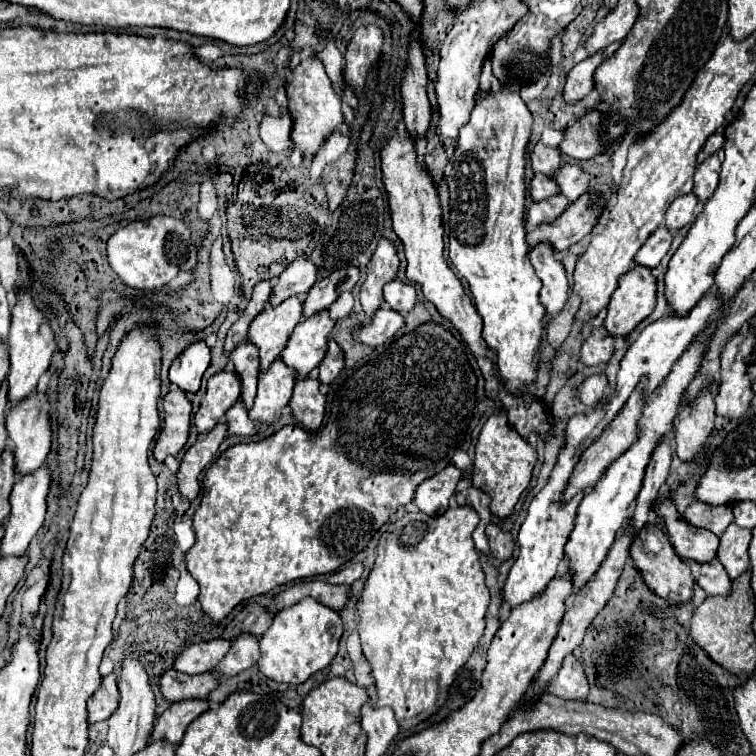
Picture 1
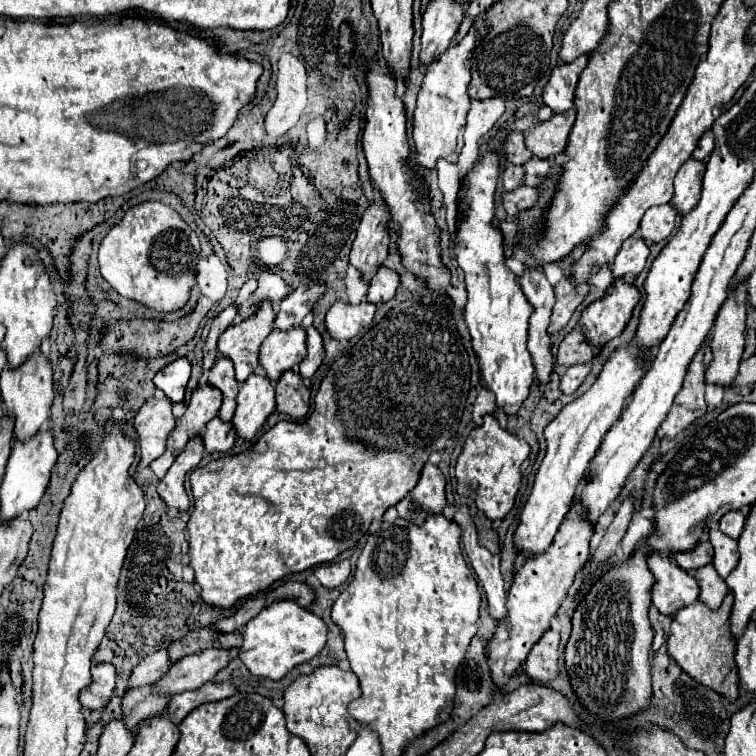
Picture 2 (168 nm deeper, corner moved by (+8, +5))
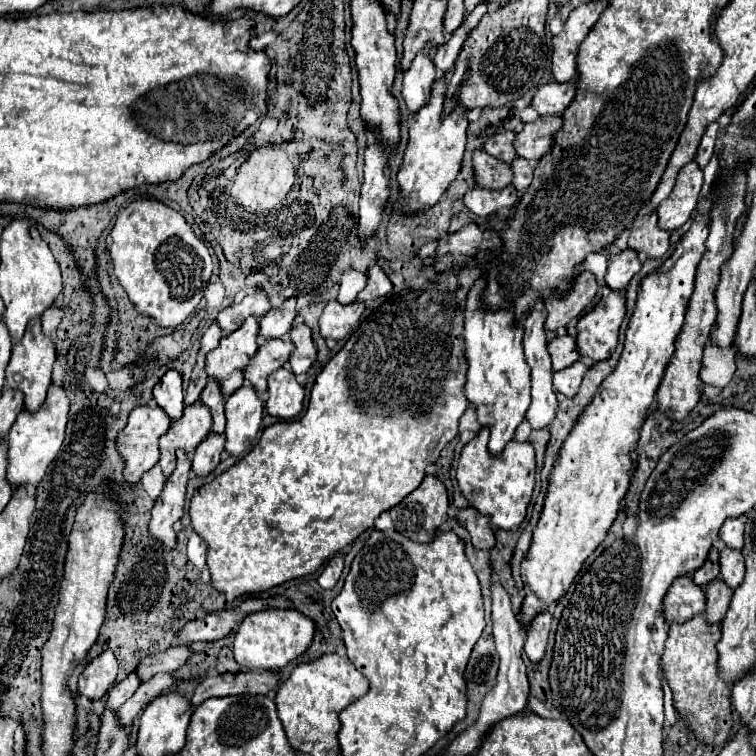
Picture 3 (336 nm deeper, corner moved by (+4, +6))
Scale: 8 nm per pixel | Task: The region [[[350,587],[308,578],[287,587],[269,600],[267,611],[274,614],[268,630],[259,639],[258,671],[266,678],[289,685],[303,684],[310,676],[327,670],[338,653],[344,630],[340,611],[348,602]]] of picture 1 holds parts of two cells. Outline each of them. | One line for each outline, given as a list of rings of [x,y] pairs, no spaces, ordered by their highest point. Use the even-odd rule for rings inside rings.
[[[308,578],[287,587],[283,592],[279,592],[277,596],[269,600],[266,609],[275,615],[283,608],[294,606],[305,597],[310,597],[310,599],[317,600],[326,608],[340,611],[348,602],[349,596],[350,587],[329,584],[329,582],[318,578]]]
[[[305,597],[294,606],[283,608],[274,615],[268,630],[259,639],[258,671],[266,678],[289,685],[303,684],[310,676],[327,670],[338,653],[344,630],[338,611],[326,608],[315,599]]]

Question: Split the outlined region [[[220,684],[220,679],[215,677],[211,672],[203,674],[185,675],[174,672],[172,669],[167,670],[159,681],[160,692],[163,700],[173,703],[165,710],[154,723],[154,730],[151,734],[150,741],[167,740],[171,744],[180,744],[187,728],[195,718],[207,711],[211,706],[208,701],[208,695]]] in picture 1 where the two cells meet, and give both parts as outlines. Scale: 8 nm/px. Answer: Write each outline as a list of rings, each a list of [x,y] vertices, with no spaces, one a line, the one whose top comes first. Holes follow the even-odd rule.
[[[167,670],[159,681],[163,700],[174,703],[186,699],[208,699],[210,692],[220,684],[211,672],[185,675]]]
[[[208,699],[174,702],[155,720],[150,741],[167,740],[171,744],[180,744],[189,724],[210,706]]]

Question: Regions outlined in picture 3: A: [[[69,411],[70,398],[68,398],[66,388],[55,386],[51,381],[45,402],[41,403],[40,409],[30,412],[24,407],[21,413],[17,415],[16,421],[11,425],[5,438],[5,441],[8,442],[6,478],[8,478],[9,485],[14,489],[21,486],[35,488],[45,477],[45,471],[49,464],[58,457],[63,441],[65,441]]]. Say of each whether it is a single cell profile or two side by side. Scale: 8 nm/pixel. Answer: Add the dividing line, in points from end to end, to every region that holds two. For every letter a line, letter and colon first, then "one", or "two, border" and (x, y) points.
A: one

